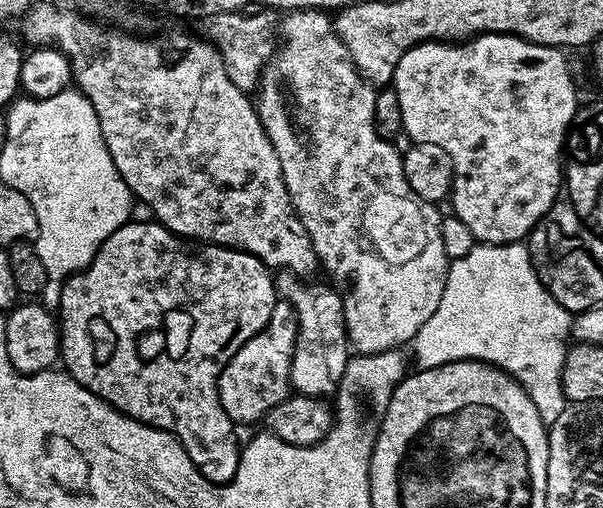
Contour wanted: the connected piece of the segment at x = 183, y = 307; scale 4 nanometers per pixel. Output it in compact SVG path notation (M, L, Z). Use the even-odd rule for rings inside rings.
M130 221L124 223L97 251L97 255L87 264L82 271L76 275L70 275L65 280L61 289L61 315L59 311L59 334L61 336L61 350L59 352L60 362L64 370L79 385L83 385L91 393L95 393L100 399L129 415L138 419L141 423L148 423L150 427L157 427L160 431L169 431L181 442L183 449L191 457L194 465L201 468L201 475L210 479L212 483L229 483L237 472L237 466L241 460L239 443L233 440L235 424L227 417L223 405L219 401L219 377L221 371L271 321L271 313L279 302L279 292L270 268L259 257L255 257L246 251L237 251L233 247L219 247L215 243L203 243L190 241L182 236L173 234L166 227L156 221L150 223L136 223Z

